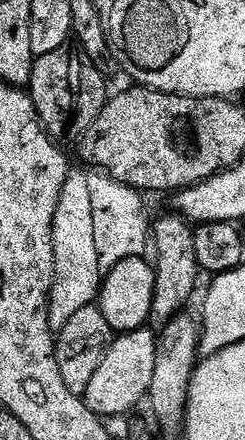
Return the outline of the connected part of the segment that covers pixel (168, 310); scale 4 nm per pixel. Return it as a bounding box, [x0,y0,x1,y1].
[149,214,200,326]

